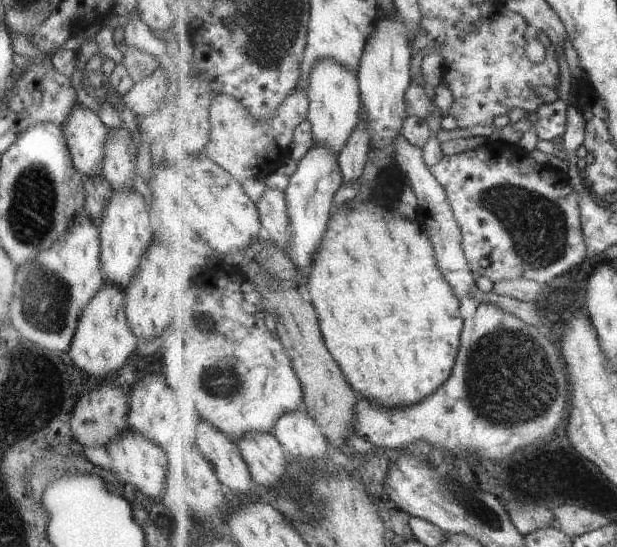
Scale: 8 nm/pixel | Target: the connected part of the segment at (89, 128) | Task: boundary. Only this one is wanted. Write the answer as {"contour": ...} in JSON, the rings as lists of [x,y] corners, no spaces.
{"contour":[[[73,103],[60,127],[75,170],[87,178],[99,175],[102,144],[108,131],[99,115],[79,103]]]}

